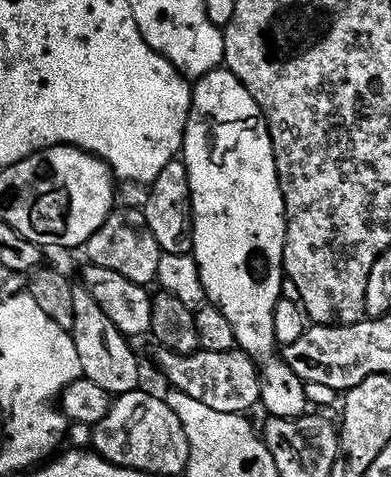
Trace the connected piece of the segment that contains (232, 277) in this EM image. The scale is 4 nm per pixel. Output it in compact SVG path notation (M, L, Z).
M218 69L207 73L202 79L196 80L191 91L189 120L183 124L183 162L189 174L191 197L193 198L192 256L199 265L199 277L203 277L206 300L212 306L219 308L223 317L227 317L227 321L231 321L231 329L235 329L238 348L248 353L253 362L257 364L257 370L261 372L261 403L269 410L268 414L274 419L300 419L310 410L309 395L305 392L308 391L307 385L299 377L295 377L292 369L285 364L284 358L279 354L279 344L275 337L275 305L281 300L281 288L286 286L287 276L285 274L285 202L279 185L279 173L275 165L273 138L260 105L255 101L255 97L251 97L251 93L247 93L243 81L239 81L239 77L235 77L235 73L231 73L227 69Z

